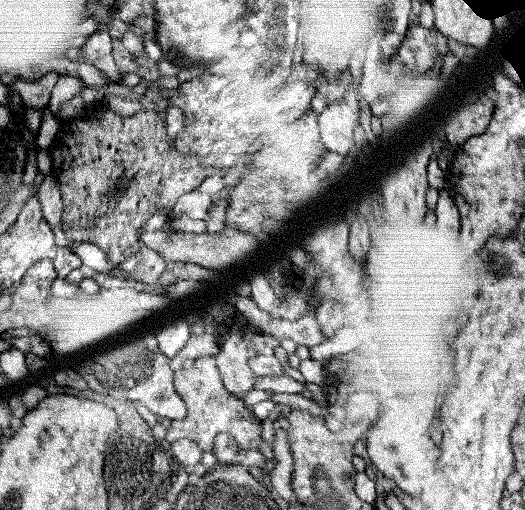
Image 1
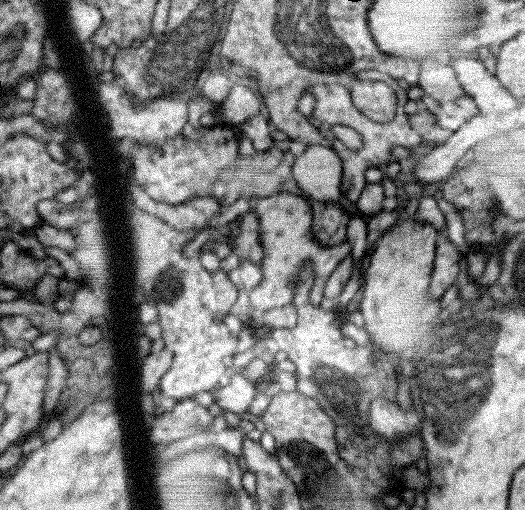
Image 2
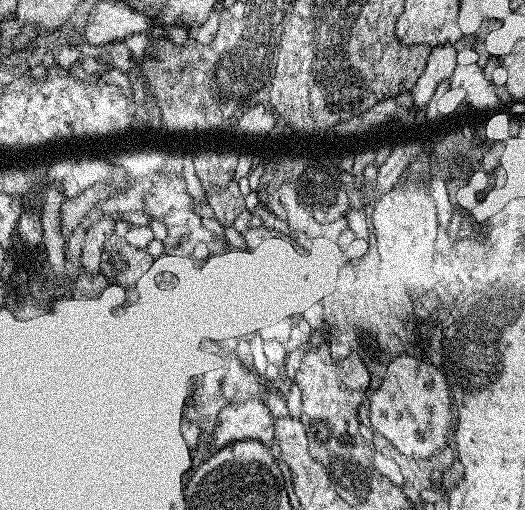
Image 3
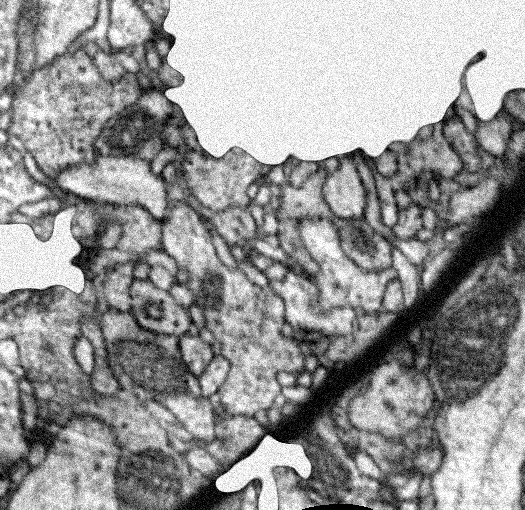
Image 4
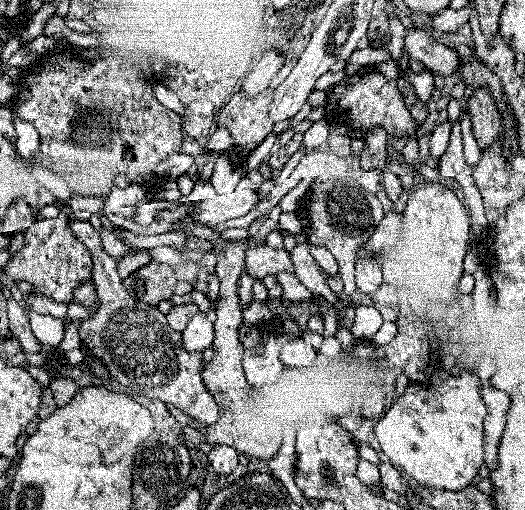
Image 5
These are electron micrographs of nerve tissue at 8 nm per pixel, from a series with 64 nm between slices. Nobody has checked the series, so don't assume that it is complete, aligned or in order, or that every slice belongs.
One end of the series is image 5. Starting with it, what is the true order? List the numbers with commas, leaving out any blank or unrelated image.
5, 1, 3, 4, 2

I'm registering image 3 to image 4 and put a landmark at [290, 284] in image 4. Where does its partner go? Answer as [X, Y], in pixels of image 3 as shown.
[256, 232]

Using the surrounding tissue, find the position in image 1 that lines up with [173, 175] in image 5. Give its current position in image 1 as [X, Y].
[197, 209]

